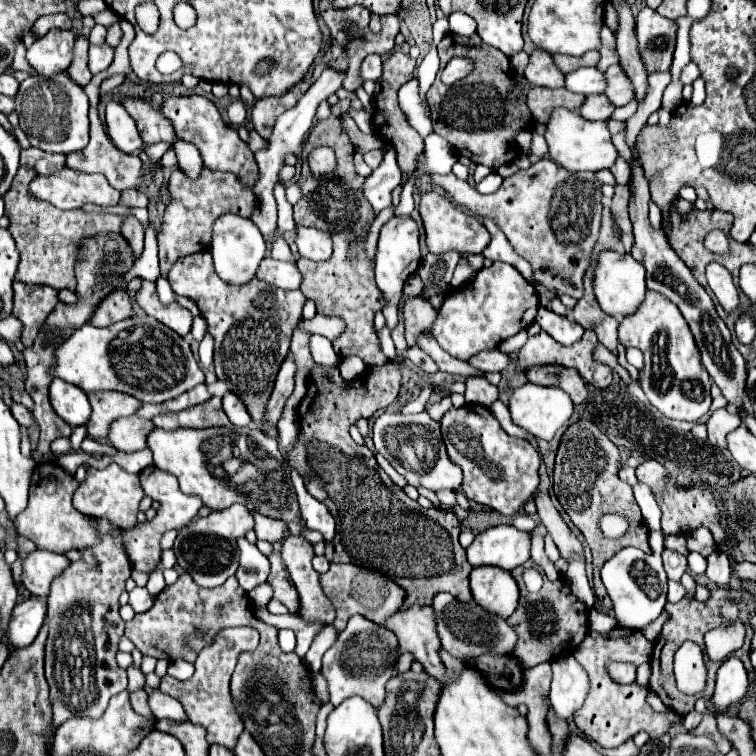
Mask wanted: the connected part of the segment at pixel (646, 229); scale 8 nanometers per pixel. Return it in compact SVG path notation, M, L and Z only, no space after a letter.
M635 154L633 158L633 176L631 176L631 186L633 186L633 194L629 198L629 218L633 222L633 234L635 234L635 244L631 250L631 256L637 258L645 270L647 270L647 288L661 292L663 296L667 296L683 314L683 318L687 320L697 348L701 352L703 358L703 366L707 368L713 384L717 384L721 388L721 394L727 398L727 408L741 414L743 410L743 394L745 394L745 380L747 380L747 364L743 360L743 356L739 354L739 350L733 346L731 342L731 332L725 326L725 322L717 316L715 312L715 304L711 300L711 296L697 284L697 280L693 278L693 274L689 272L689 268L685 266L685 262L675 254L675 250L669 246L665 232L659 230L655 232L649 224L649 202L651 202L651 194L649 194L649 180L643 174L639 156Z

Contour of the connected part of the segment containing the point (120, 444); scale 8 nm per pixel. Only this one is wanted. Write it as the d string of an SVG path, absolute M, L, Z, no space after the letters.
M139 416L117 418L107 432L107 440L121 452L137 452L147 446L145 436L153 430L151 420L143 420Z

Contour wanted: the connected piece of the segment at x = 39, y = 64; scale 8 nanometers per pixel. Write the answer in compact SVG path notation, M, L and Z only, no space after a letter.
M53 28L27 48L25 58L39 76L49 78L55 72L69 68L73 60L73 42L75 34L71 30Z

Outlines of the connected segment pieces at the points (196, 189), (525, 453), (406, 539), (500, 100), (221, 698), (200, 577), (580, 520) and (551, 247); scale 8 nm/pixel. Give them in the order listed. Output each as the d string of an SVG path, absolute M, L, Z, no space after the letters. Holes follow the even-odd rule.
M203 168L197 180L187 178L181 170L173 170L169 180L169 192L171 192L171 204L165 208L163 226L157 236L163 276L167 276L169 268L179 256L203 252L209 248L211 226L219 216L231 212L231 214L245 214L245 218L249 218L257 204L255 194L247 186L241 186L241 180L237 180L237 176L233 176L231 172L219 172L209 168Z
M481 404L451 408L441 420L441 432L449 458L463 470L461 490L469 500L489 506L503 516L515 516L533 498L539 484L539 454L527 440L511 438L489 408Z
M387 362L383 366L371 366L361 378L349 380L349 382L339 376L337 368L317 366L311 372L307 394L299 404L301 436L299 436L297 446L289 452L289 458L293 466L303 466L305 452L307 452L309 468L319 478L321 488L327 492L329 500L335 504L335 514L341 520L341 528L337 530L335 538L327 542L325 556L329 558L329 562L351 562L351 564L357 564L363 568L367 566L367 568L387 574L407 592L403 608L411 608L415 602L419 606L431 604L437 592L451 592L451 594L457 594L461 602L469 602L473 600L471 590L469 590L469 572L473 570L473 566L467 562L465 550L461 548L457 540L461 532L461 522L455 516L455 512L447 508L439 508L439 510L421 508L419 510L419 504L413 502L399 486L395 486L391 478L379 468L373 452L369 448L361 448L349 436L349 426L355 420L363 416L373 416L377 410L387 408L397 398L399 380L401 380L401 374L399 374L397 362Z
M447 34L437 44L437 52L441 64L447 64L447 56L471 58L473 72L451 86L445 86L441 80L437 80L429 88L427 100L433 112L435 134L443 136L451 146L457 148L457 152L461 152L475 164L489 166L491 170L497 170L499 166L513 162L517 156L515 132L519 128L527 128L527 126L531 128L533 120L531 120L531 112L525 106L525 94L521 96L517 106L511 106L507 102L507 86L511 82L509 58L503 52L497 52L497 48L483 44L477 34L469 38Z
M225 628L221 630L215 640L205 646L195 662L195 674L185 680L179 682L171 676L163 676L159 690L177 698L183 708L185 714L189 718L189 722L193 724L201 724L207 730L207 742L209 744L221 744L225 748L233 748L237 744L239 734L243 732L243 722L239 718L239 714L235 712L231 694L229 694L229 680L233 674L233 668L239 660L241 652L251 652L253 648L257 648L259 644L259 636L257 630L253 628Z
M233 504L225 510L215 510L207 518L195 516L189 526L181 528L175 540L175 556L177 564L183 570L191 568L191 578L203 588L221 586L229 576L237 572L239 548L237 538L245 536L253 528L253 516L243 504Z
M577 420L575 424L571 424L565 434L561 436L561 444L557 450L557 458L555 458L555 472L553 472L553 492L557 496L557 500L561 502L563 510L569 514L571 522L581 530L581 534L585 536L591 554L593 554L593 590L597 594L597 600L601 602L601 606L611 608L609 602L609 594L605 592L605 586L601 582L599 570L603 568L603 564L617 554L621 548L625 546L635 546L641 548L643 552L651 552L649 544L647 544L647 536L649 530L643 524L639 506L633 498L631 486L621 482L617 476L619 470L619 450L617 446L595 426L595 422L591 420ZM607 512L617 512L629 518L629 530L625 532L625 536L617 538L617 540L609 540L601 534L597 520L607 514Z
M541 158L529 170L505 178L501 188L489 196L479 194L453 172L447 176L433 174L433 180L463 208L479 216L491 216L513 250L531 264L535 282L577 300L583 296L583 274L601 226L601 182L595 174L567 172L553 160Z

